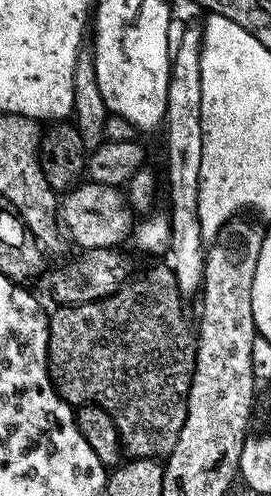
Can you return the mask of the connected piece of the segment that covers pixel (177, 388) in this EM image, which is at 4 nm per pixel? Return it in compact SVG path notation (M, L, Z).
M158 265L147 275L140 275L103 299L55 306L55 311L51 310L48 315L50 340L46 368L61 399L71 405L100 405L116 421L123 452L129 458L162 461L176 449L180 429L184 429L198 340L195 324L186 320L186 311L182 308L184 296L174 274L165 265Z

